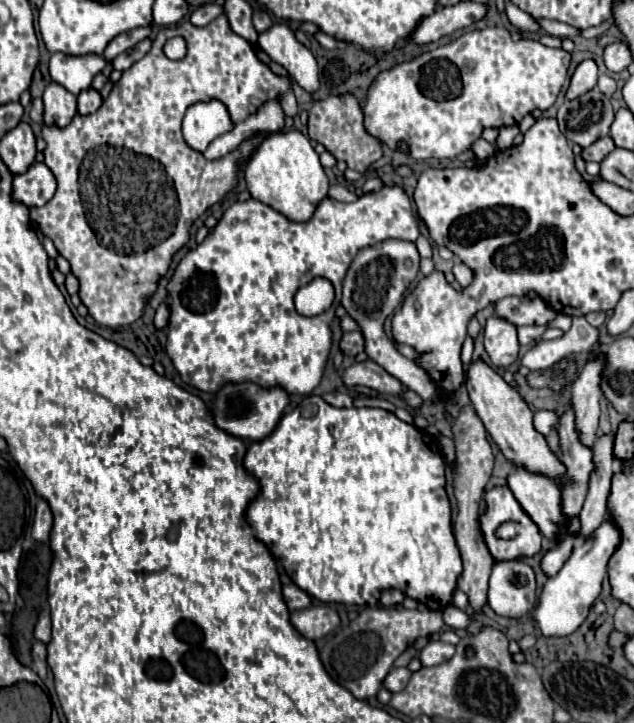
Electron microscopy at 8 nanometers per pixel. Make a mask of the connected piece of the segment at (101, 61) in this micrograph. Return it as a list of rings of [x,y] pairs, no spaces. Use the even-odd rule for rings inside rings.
[[[55,52],[49,60],[49,74],[53,82],[65,86],[75,96],[91,86],[95,74],[103,72],[107,60],[99,54],[85,54],[85,56],[71,56],[63,52]]]

